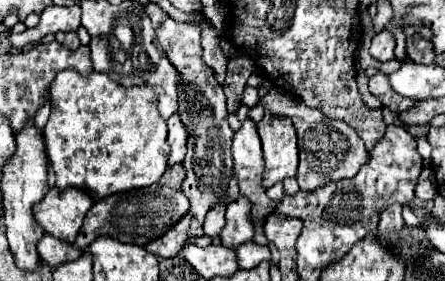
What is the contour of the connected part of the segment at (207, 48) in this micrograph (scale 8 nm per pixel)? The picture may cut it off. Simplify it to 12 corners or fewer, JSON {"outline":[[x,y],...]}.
{"outline":[[203,23],[203,61],[225,79],[227,59],[211,23]]}

